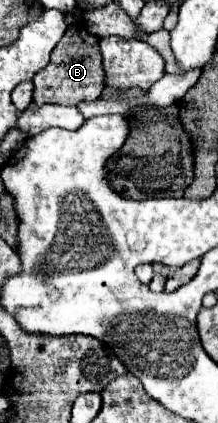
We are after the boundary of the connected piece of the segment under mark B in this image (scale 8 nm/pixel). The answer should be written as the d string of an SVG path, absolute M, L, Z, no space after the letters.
M77 21L77 23L69 25L63 39L53 49L49 65L33 77L33 83L35 83L33 103L37 107L41 107L47 103L79 105L81 101L95 101L95 99L99 99L99 95L105 87L103 81L105 81L105 71L101 65L97 37L91 37L91 33L85 29L83 21Z

